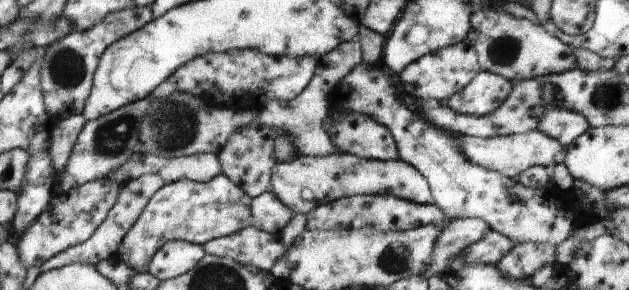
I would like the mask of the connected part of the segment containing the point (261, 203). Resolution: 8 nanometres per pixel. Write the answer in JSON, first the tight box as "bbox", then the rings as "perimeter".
{"bbox":[118,172,294,272],"perimeter":[[[222,172],[207,182],[178,180],[165,183],[148,200],[140,217],[122,238],[118,257],[137,272],[146,272],[152,256],[170,240],[204,245],[207,241],[230,236],[247,226],[279,233],[294,215],[272,191],[252,197]]]}

